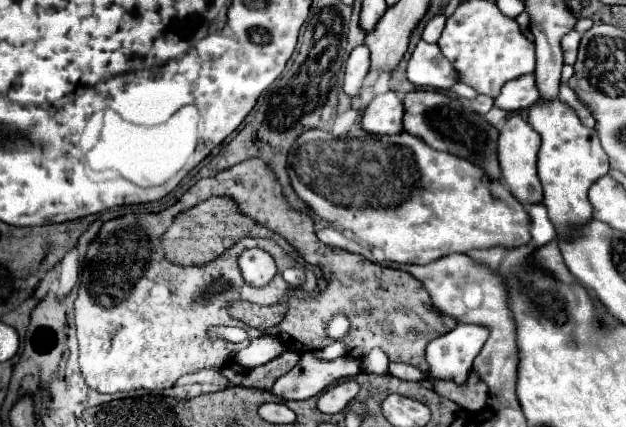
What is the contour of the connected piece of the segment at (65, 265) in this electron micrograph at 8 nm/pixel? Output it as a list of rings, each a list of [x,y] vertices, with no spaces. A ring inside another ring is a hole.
[[[70,249],[66,253],[66,257],[60,261],[58,265],[58,273],[60,273],[60,287],[58,287],[58,297],[64,297],[70,293],[70,289],[76,285],[78,281],[78,249]]]

